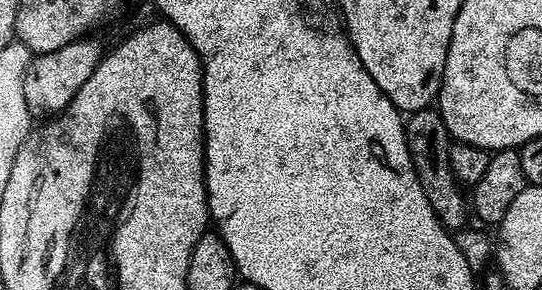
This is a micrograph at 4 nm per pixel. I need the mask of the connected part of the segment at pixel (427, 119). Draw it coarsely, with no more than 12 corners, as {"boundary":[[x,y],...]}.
{"boundary":[[440,113],[404,119],[419,184],[446,230],[466,229],[471,202],[449,166]]}

